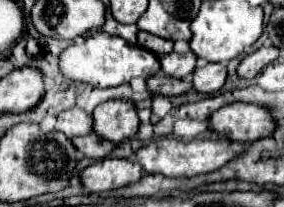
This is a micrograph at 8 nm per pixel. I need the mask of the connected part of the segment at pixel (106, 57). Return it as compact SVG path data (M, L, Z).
M96 32L80 44L70 44L60 56L60 72L64 78L70 78L74 82L86 82L98 88L120 86L124 82L130 82L136 76L148 78L158 70L160 70L158 56L154 56L144 48L130 46L120 36L110 36L106 32Z

